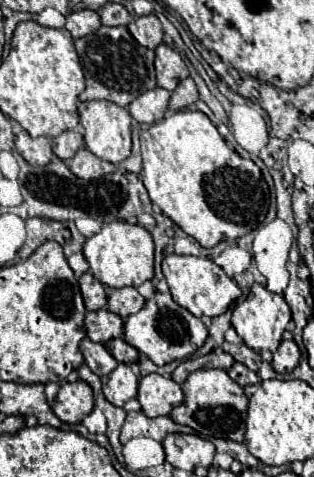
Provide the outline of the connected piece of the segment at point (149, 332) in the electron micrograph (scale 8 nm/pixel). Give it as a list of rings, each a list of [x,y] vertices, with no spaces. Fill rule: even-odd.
[[[156,291],[154,297],[148,299],[138,313],[130,315],[124,321],[124,339],[140,353],[144,353],[148,359],[152,359],[152,363],[166,365],[172,361],[184,361],[190,355],[194,355],[206,343],[208,329],[188,309],[180,307],[170,293]]]

